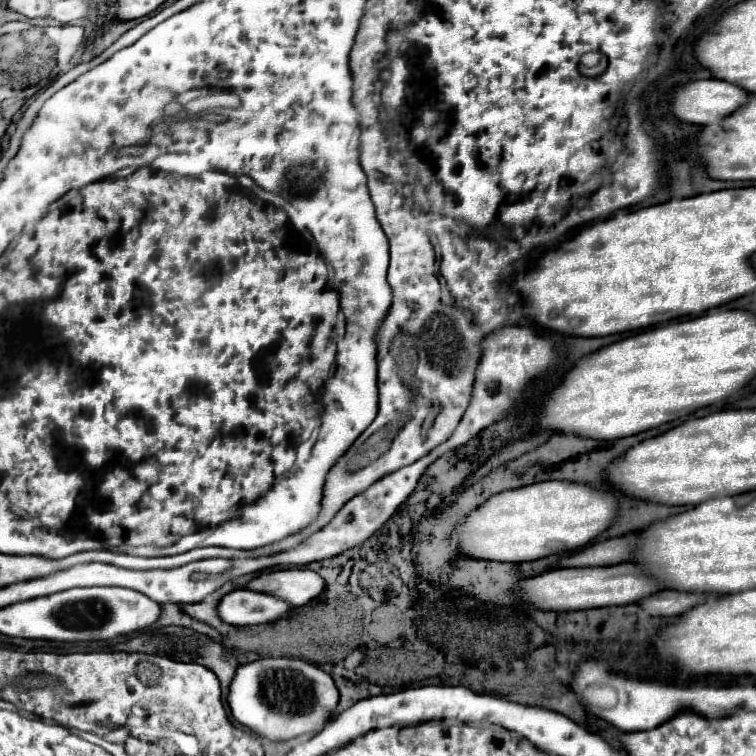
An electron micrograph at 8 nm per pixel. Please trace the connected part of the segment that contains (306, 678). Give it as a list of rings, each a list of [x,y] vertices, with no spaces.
[[[258,658],[240,664],[228,688],[228,706],[234,720],[272,742],[292,740],[322,728],[336,710],[338,698],[332,676],[300,658]]]

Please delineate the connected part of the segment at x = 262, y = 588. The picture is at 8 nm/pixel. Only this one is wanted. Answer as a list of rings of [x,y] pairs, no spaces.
[[[276,570],[252,578],[246,588],[252,592],[264,592],[282,598],[290,606],[304,606],[322,592],[324,580],[312,570]]]

